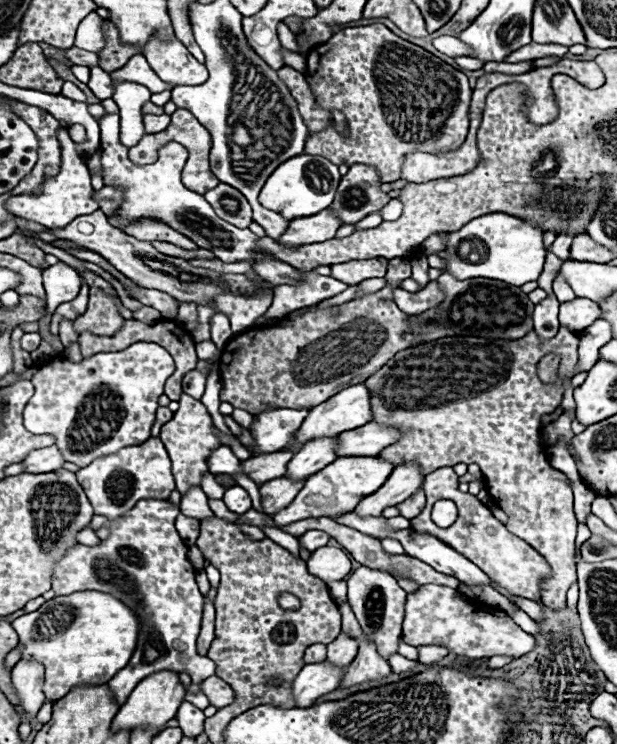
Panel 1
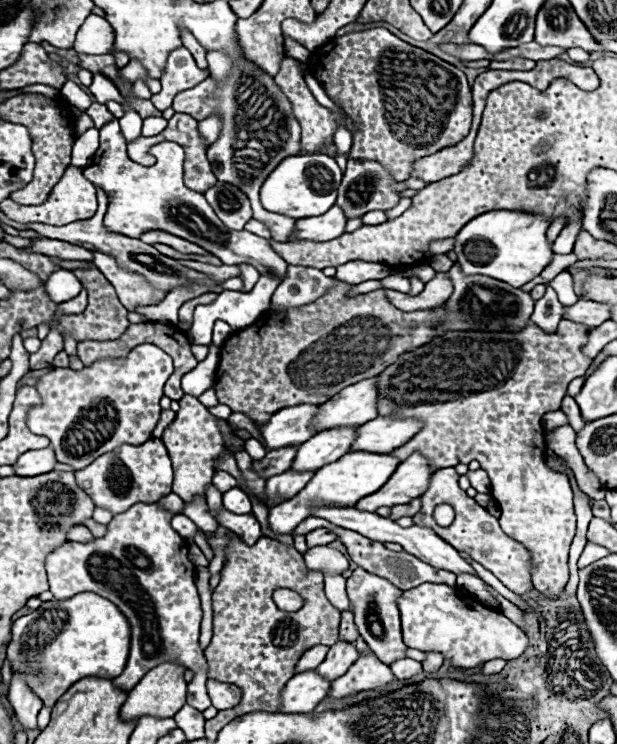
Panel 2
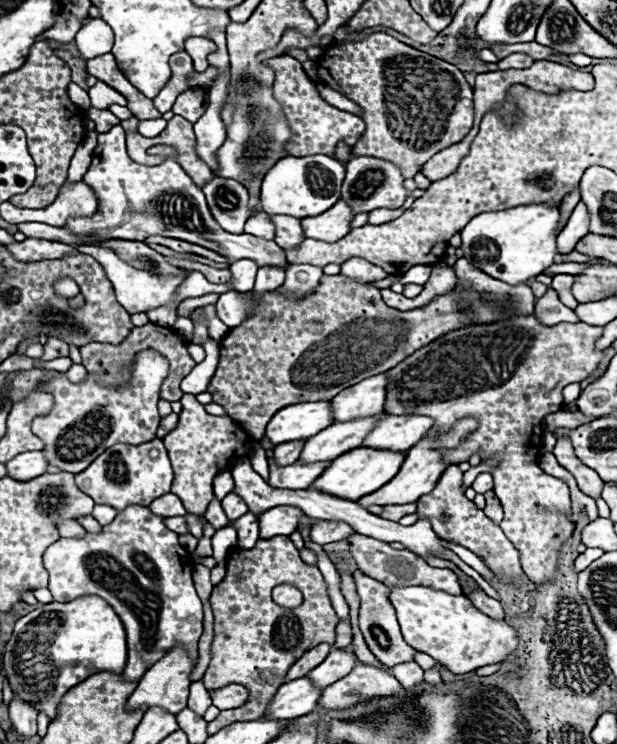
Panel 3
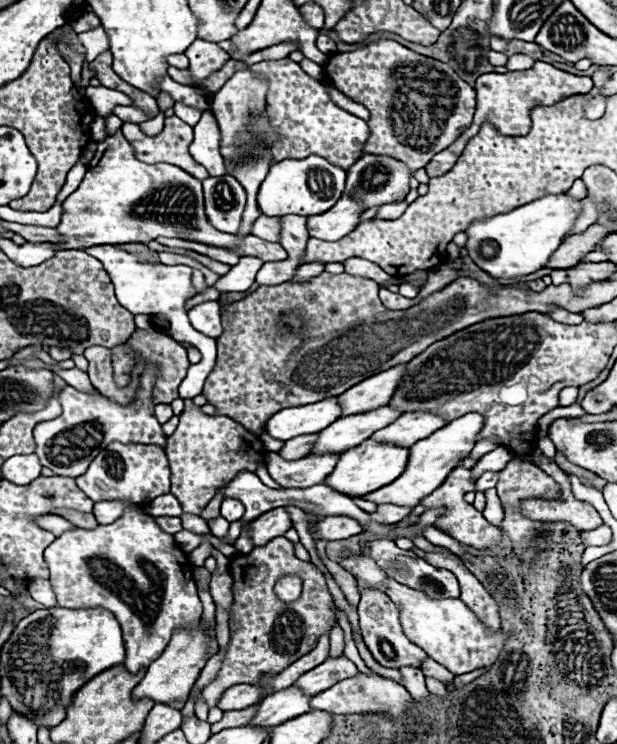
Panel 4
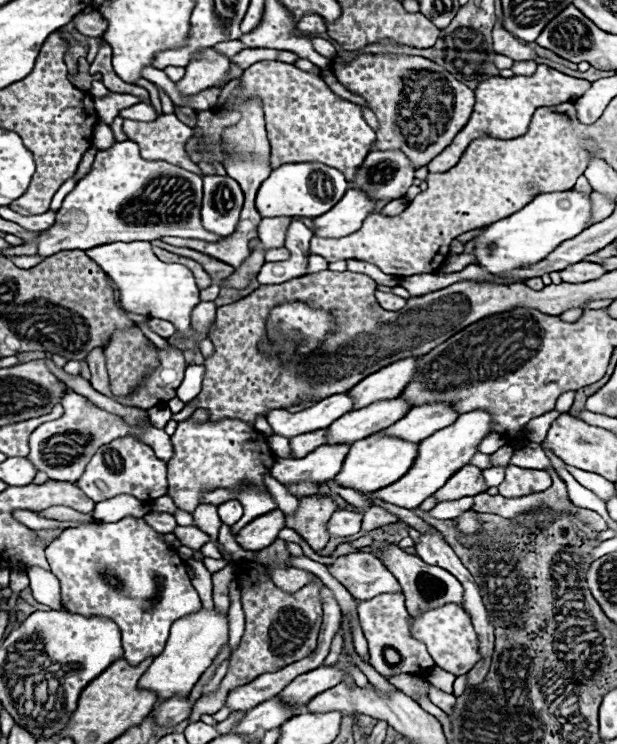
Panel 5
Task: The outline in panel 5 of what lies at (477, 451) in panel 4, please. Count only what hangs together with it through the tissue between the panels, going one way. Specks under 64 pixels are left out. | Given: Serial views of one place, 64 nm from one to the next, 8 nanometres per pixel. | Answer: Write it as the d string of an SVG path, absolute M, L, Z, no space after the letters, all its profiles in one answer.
M498 433L489 434L478 446L479 452L492 454L506 444L504 437Z

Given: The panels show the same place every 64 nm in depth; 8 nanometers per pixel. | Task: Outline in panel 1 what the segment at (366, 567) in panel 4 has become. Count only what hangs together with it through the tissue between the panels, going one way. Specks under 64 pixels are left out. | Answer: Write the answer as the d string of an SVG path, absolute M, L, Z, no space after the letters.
M424 584L416 592L410 592L404 604L406 618L402 628L402 638L410 646L446 646L450 654L466 658L468 662L492 656L520 658L534 648L532 634L520 630L502 610L486 606L480 600L462 602L454 588Z

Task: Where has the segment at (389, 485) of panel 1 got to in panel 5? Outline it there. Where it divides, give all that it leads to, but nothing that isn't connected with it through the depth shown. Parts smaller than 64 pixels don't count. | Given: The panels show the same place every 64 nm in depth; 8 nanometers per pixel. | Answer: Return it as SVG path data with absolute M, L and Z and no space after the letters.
M472 410L472 412L460 414L452 426L438 430L436 434L432 434L430 438L426 438L418 444L418 456L406 476L402 476L398 482L394 482L394 486L376 490L374 496L384 502L390 502L390 504L396 504L402 508L410 508L410 510L420 506L428 496L432 496L436 490L440 490L454 472L458 472L462 466L470 464L470 460L478 452L480 442L490 434L490 422L492 422L492 418L484 410Z

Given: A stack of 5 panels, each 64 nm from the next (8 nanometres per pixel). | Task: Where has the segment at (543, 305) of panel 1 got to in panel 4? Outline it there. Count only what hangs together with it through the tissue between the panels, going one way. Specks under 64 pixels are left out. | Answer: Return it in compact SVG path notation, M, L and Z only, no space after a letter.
M562 308L552 310L548 316L550 316L550 318L554 318L556 322L562 322L562 324L578 324L578 322L582 322L582 320L584 320L584 318L582 318L582 314L568 312L568 310L562 310Z

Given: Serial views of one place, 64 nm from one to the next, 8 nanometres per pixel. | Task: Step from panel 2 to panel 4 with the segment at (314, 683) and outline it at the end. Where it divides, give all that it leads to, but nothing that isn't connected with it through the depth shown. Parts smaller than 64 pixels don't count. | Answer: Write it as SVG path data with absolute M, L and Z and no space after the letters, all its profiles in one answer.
M290 686L276 694L266 696L256 710L256 716L248 722L250 726L278 726L290 718L306 714L310 710L310 696Z

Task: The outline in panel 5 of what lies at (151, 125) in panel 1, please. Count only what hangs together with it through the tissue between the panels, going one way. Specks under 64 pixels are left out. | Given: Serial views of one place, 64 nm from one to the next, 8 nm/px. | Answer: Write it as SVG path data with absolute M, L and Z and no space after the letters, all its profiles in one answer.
M144 78L138 79L135 82L135 84L147 89L147 91L149 92L149 95L150 95L151 104L153 106L156 106L156 108L158 108L158 112L160 112L160 114L162 114L163 112L162 112L161 101L160 101L160 97L159 97L159 91L157 90L156 86L152 82L146 80Z

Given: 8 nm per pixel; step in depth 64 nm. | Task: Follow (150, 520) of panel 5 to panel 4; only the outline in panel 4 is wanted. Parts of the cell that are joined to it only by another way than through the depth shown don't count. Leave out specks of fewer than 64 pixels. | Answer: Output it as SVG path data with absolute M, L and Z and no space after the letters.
M158 516L154 518L158 522L158 526L162 530L166 530L168 534L176 534L178 530L182 530L182 524L180 524L180 518L178 516Z

